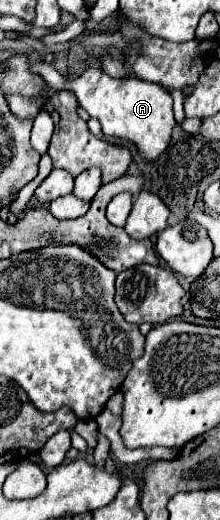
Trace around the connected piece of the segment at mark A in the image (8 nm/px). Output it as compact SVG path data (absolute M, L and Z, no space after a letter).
M88 66L80 78L70 82L68 90L76 94L80 106L92 118L100 120L104 136L118 136L132 142L146 162L158 160L168 148L176 120L172 96L164 86L140 78L110 78L98 66Z

